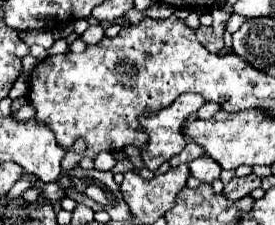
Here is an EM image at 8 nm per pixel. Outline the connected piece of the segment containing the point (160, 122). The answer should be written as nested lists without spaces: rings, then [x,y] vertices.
[[[183,93],[171,107],[161,109],[157,115],[143,115],[143,129],[149,133],[147,147],[141,149],[145,167],[155,171],[161,163],[169,161],[187,145],[181,127],[191,113],[197,113],[205,99],[195,93]]]

